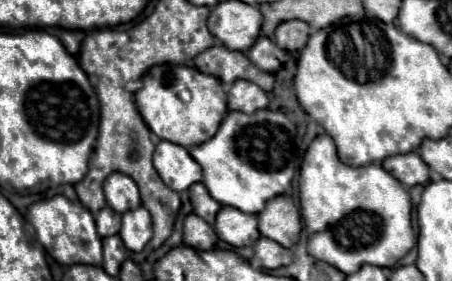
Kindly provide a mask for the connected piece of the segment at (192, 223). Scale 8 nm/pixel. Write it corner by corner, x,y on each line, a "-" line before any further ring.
190,213
184,219
184,243
188,247
196,251
206,251
206,249
212,249
216,241
218,241
216,231
204,219
198,219
198,215
194,213

